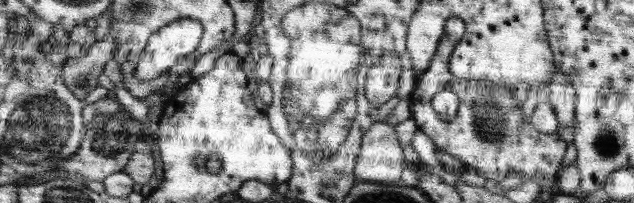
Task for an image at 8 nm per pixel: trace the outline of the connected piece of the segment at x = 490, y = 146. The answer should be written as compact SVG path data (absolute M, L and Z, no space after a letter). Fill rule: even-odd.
M460 17L449 19L445 27L445 36L442 36L438 44L432 62L416 81L408 102L411 118L418 126L417 130L430 136L435 146L444 153L448 152L456 156L464 165L464 170L476 170L480 176L487 178L490 182L500 183L511 173L519 172L525 181L530 181L530 178L536 174L538 176L542 174L542 178L546 180L546 186L552 186L554 182L548 182L548 180L552 180L556 174L554 185L556 186L559 184L557 170L566 154L566 142L560 138L557 131L544 134L537 131L530 120L524 118L523 115L520 116L520 108L518 108L520 102L512 98L513 91L492 82L458 78L450 72L450 56L464 35L465 21ZM446 88L450 88L454 94L457 94L460 102L456 118L450 121L440 119L440 115L436 114L431 106L434 95Z

